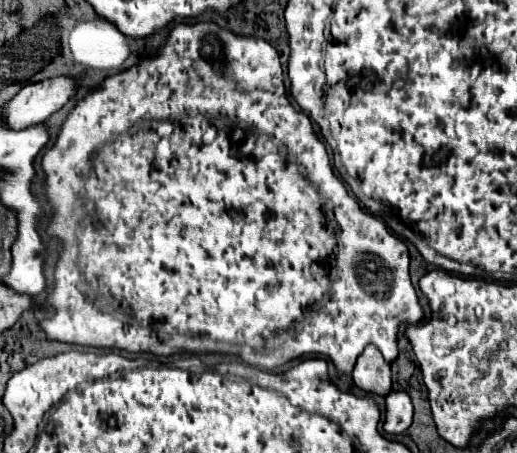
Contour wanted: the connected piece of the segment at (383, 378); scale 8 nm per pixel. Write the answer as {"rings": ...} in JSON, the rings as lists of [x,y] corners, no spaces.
{"rings":[[[367,345],[353,369],[353,381],[369,393],[387,395],[391,391],[391,365],[373,349],[373,345]]]}

